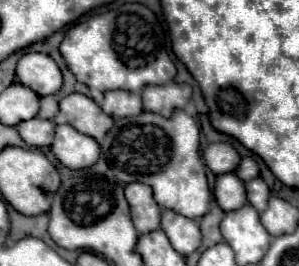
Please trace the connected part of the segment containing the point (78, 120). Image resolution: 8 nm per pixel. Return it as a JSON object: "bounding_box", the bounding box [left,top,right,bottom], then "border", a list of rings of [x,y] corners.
{"bounding_box":[59,93,113,141],"border":[[[71,93],[63,97],[59,109],[69,125],[73,125],[79,133],[85,133],[97,141],[103,137],[103,129],[107,133],[113,127],[113,117],[103,113],[93,99],[81,93]]]}

